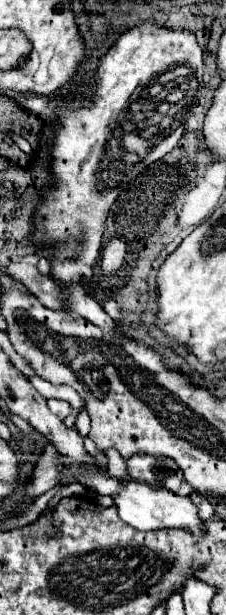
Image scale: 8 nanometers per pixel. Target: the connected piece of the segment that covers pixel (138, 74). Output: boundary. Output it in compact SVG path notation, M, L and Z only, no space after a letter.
M143 22L137 24L133 28L129 28L127 32L121 34L121 38L111 46L111 50L101 58L101 64L97 68L97 90L95 90L95 100L91 108L81 108L81 110L57 110L57 116L61 120L61 128L55 132L55 142L53 142L53 176L55 176L55 184L43 194L43 204L39 206L35 224L37 230L33 234L33 242L45 242L45 246L53 248L53 256L51 256L51 276L53 280L67 284L67 282L81 282L81 276L91 278L91 266L95 264L97 256L99 256L99 248L101 248L101 234L103 234L103 222L107 218L107 212L113 204L113 200L117 198L117 194L127 186L127 182L131 182L143 168L147 168L149 164L161 160L165 154L169 154L181 140L183 132L185 132L185 120L187 114L191 112L191 106L197 104L199 100L199 92L203 90L203 50L199 48L195 34L191 30L167 30L161 28L155 22Z

